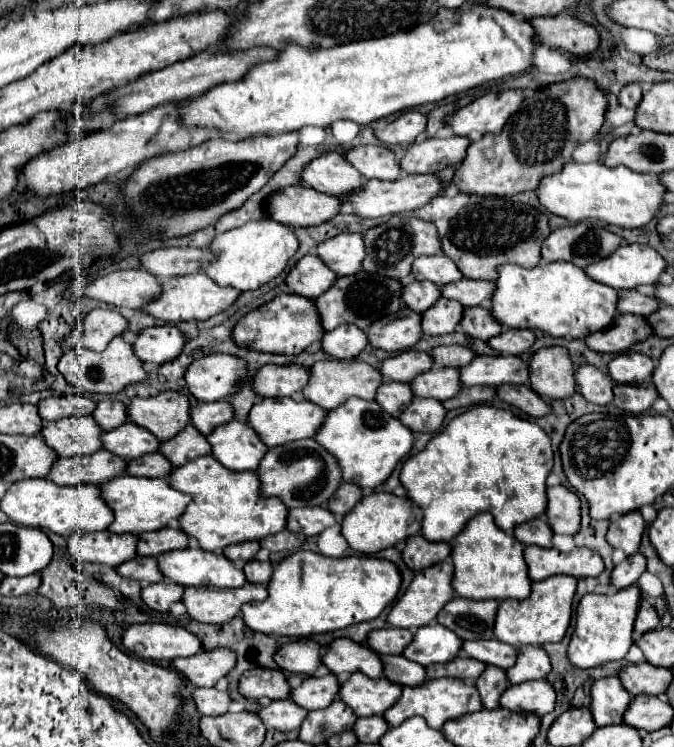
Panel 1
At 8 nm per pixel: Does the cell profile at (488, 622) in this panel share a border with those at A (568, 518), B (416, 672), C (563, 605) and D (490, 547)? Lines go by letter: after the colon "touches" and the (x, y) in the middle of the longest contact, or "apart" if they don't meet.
A: apart
B: apart
C: touches (495, 620)
D: touches (478, 599)

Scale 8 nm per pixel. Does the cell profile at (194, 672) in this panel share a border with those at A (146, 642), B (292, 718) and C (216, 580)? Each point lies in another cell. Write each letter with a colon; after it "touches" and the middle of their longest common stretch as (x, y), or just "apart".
A: touches (186, 656)
B: apart
C: apart

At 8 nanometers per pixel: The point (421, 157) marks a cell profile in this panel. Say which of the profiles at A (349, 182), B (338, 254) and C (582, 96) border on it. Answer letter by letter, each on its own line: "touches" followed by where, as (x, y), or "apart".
A: apart
B: apart
C: touches (464, 158)

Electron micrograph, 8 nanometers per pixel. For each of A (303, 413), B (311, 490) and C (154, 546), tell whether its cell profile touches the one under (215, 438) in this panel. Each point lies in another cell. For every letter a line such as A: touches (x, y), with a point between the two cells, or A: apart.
A: touches (258, 435)
B: touches (262, 459)
C: apart

